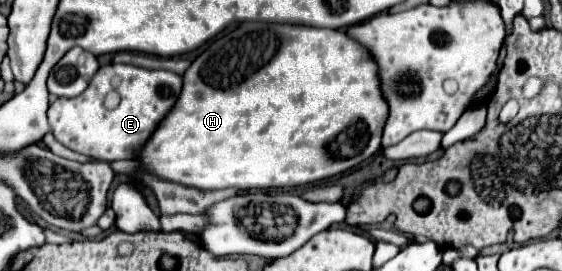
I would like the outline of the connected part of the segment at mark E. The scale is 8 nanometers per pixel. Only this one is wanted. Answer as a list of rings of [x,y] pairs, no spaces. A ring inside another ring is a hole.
[[[129,64],[101,66],[83,94],[79,94],[77,98],[59,98],[49,106],[49,124],[51,124],[53,136],[63,146],[67,146],[67,148],[71,148],[75,152],[87,154],[87,156],[91,156],[95,160],[105,160],[105,162],[133,160],[137,156],[137,152],[141,150],[141,146],[145,146],[145,142],[151,138],[151,134],[155,132],[159,122],[175,106],[175,102],[177,102],[177,98],[181,94],[181,86],[183,86],[183,78],[179,74],[175,74],[175,72],[169,72],[169,70],[147,70],[147,68],[129,66]],[[111,90],[119,92],[121,102],[119,102],[117,108],[107,110],[103,106],[103,102],[105,102],[105,96]]]

